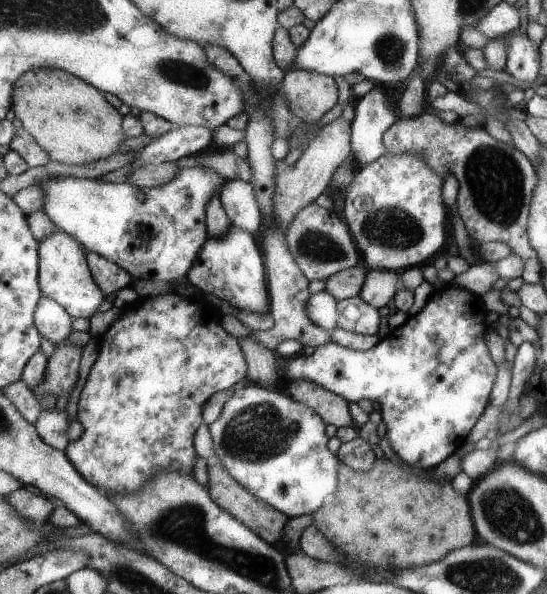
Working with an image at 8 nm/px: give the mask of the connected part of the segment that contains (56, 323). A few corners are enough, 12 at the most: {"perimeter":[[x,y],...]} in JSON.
{"perimeter":[[41,297],[34,310],[38,333],[56,345],[67,338],[72,318]]}

